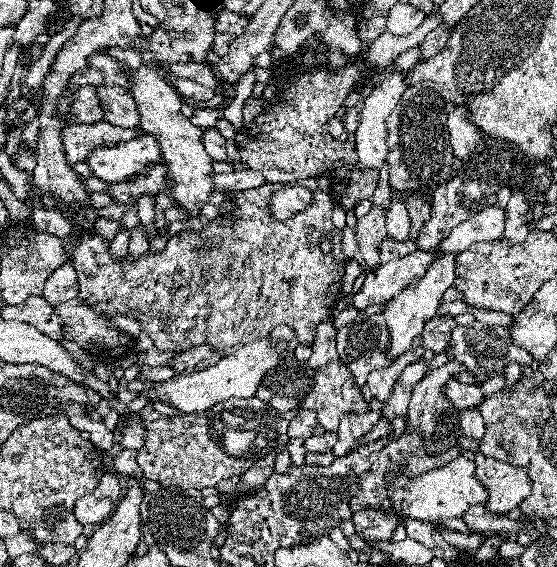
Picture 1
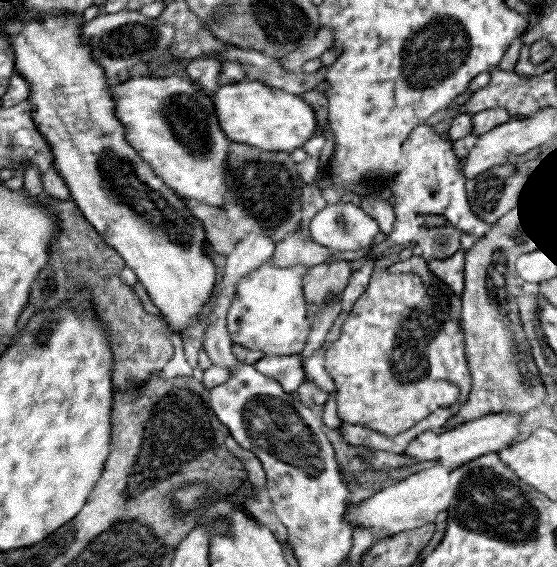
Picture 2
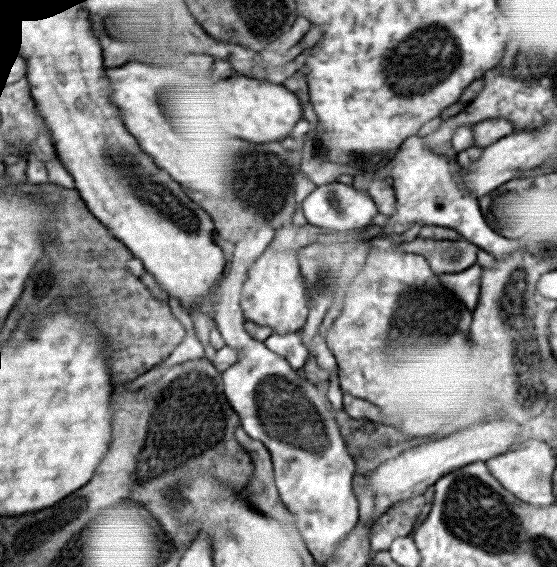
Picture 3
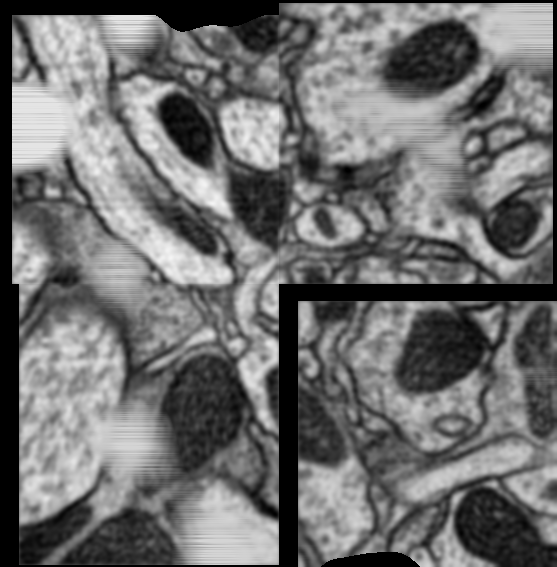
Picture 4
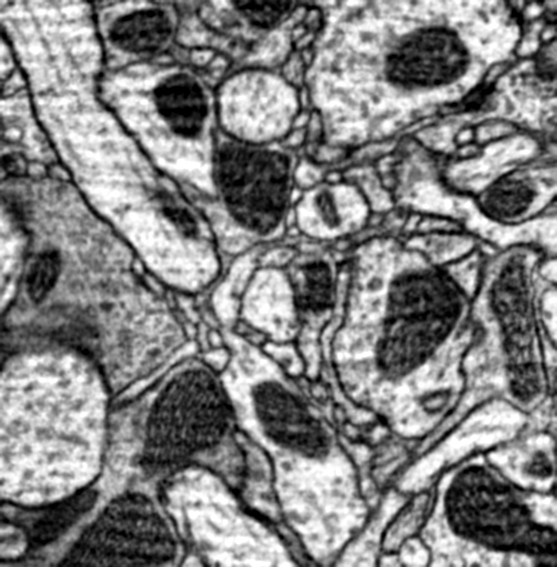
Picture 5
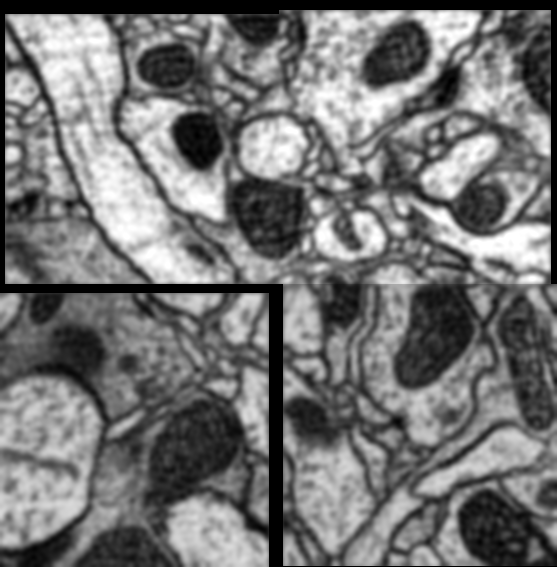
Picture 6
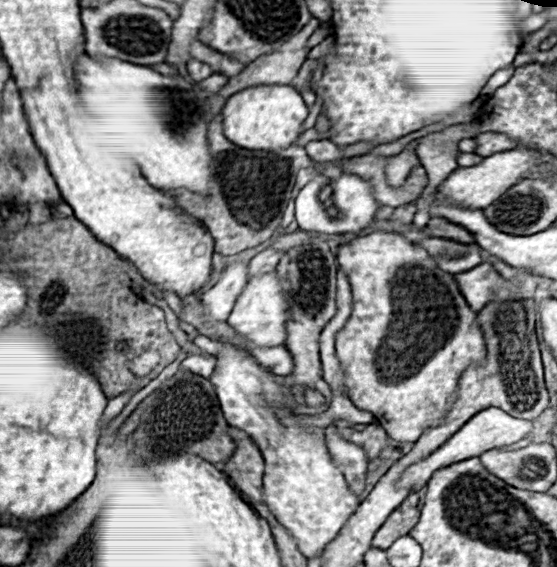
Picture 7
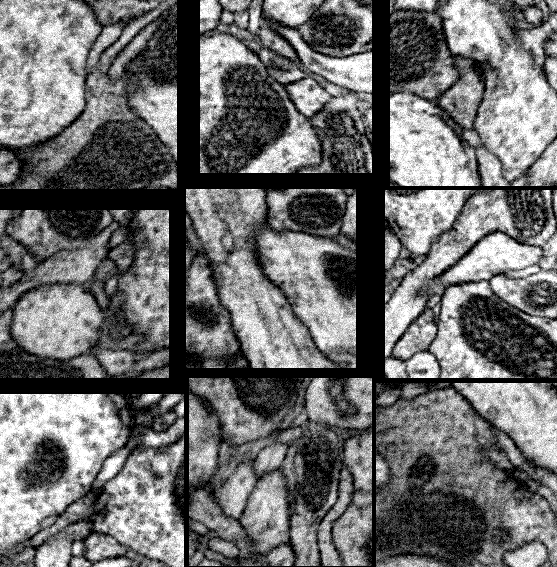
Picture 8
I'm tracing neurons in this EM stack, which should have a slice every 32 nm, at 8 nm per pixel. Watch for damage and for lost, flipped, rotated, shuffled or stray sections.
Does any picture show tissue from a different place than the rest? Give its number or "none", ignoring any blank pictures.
1

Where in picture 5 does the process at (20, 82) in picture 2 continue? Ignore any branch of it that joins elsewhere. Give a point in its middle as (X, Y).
(12, 85)

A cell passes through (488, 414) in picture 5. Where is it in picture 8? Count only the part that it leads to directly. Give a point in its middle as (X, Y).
(499, 253)

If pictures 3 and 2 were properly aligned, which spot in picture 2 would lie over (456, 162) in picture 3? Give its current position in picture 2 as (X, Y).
(451, 150)

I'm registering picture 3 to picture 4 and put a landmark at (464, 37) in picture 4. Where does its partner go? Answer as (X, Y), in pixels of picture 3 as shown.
(449, 40)

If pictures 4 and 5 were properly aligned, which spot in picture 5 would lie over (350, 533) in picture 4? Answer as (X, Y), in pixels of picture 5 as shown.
(341, 530)

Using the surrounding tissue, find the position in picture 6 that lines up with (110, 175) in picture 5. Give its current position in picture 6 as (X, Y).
(128, 211)

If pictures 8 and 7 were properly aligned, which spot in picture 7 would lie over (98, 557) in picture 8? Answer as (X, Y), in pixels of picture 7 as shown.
(488, 153)

